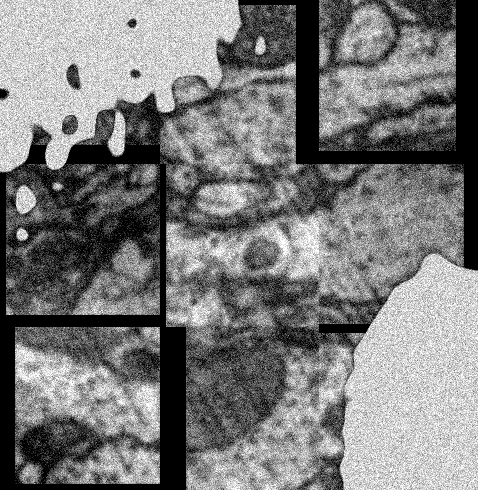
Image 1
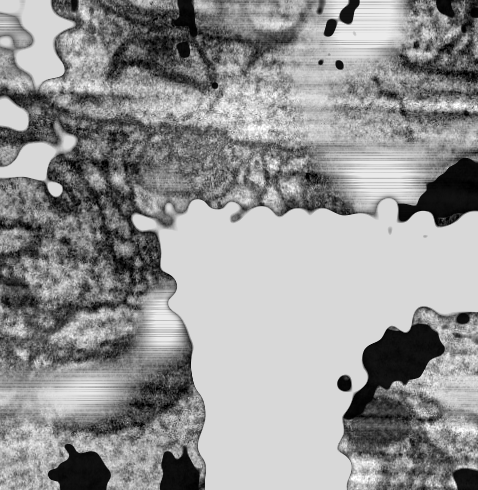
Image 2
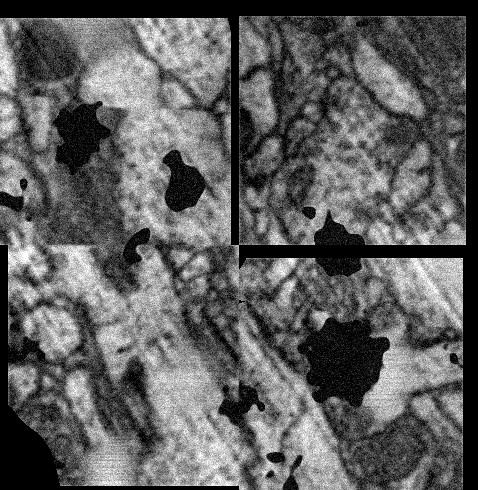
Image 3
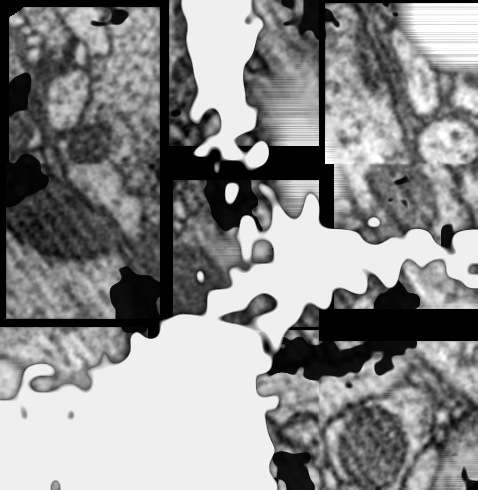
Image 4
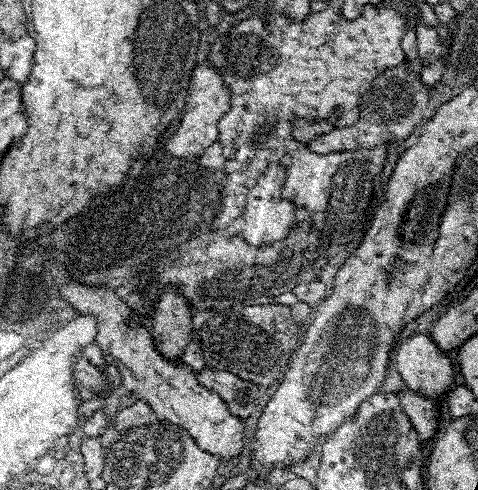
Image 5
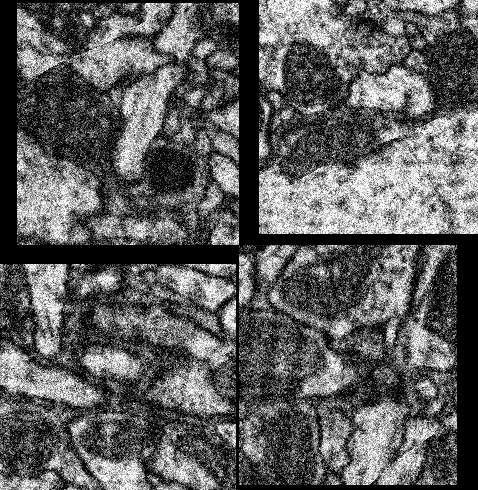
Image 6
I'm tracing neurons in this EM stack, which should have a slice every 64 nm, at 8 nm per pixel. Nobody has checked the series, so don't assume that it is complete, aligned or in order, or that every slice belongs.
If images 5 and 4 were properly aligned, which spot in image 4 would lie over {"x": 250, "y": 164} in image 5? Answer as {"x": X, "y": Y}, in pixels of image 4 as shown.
{"x": 187, "y": 212}

